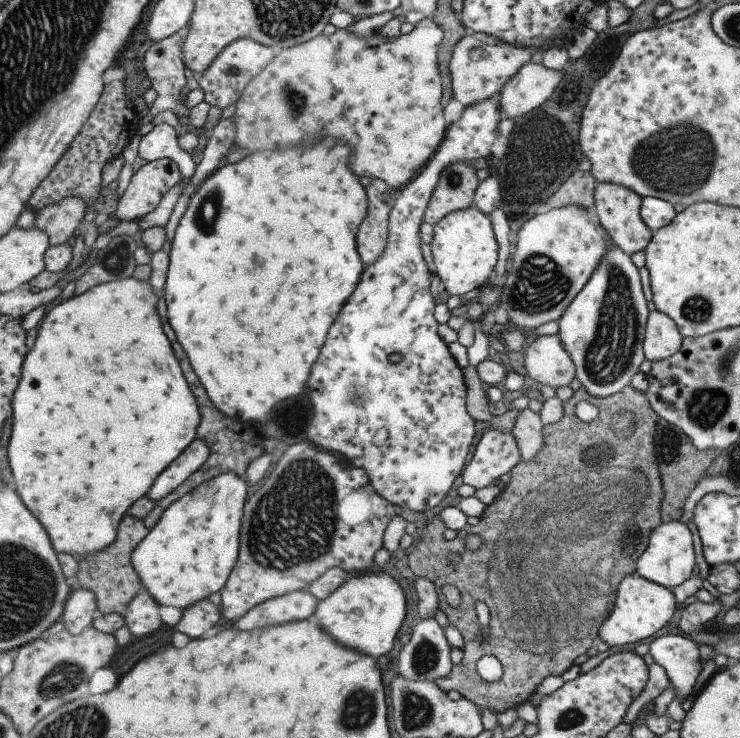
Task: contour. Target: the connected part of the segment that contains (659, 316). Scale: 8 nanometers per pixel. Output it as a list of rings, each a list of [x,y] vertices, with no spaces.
[[[657,310],[651,311],[643,343],[646,358],[654,362],[671,356],[679,350],[682,337],[668,316]]]

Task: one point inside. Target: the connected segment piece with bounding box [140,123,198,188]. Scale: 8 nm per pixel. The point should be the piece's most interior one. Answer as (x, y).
(161, 142)

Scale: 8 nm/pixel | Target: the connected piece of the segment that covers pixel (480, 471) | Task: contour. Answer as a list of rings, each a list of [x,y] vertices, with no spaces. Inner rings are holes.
[[[490,428],[476,444],[475,456],[466,466],[463,482],[475,489],[490,487],[503,474],[511,473],[521,459],[522,452],[513,431],[503,433]]]

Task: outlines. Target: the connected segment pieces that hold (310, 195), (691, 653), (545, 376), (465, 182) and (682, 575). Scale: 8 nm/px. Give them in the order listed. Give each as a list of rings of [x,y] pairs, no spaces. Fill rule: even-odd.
[[[331,135],[317,139],[309,148],[293,145],[285,150],[255,150],[238,163],[227,163],[219,167],[205,179],[192,196],[189,208],[180,220],[172,242],[168,279],[161,293],[167,301],[169,324],[175,328],[179,342],[191,358],[191,364],[195,364],[195,372],[199,372],[199,378],[205,384],[211,400],[215,400],[219,410],[227,412],[229,416],[267,422],[269,412],[281,400],[303,392],[303,386],[307,386],[311,376],[311,368],[319,360],[321,348],[326,343],[329,328],[362,280],[366,266],[358,251],[358,232],[369,214],[370,202],[366,187],[350,167],[353,154],[354,150],[349,143]]]
[[[665,634],[655,638],[649,648],[655,663],[665,670],[674,697],[682,701],[690,699],[695,694],[693,686],[702,668],[697,643],[679,634]]]
[[[558,334],[533,338],[525,350],[524,362],[528,376],[538,387],[569,386],[577,376],[575,361],[563,346],[562,337]]]
[[[469,164],[447,167],[427,207],[425,221],[435,226],[447,215],[473,206],[479,185],[477,170]]]
[[[672,520],[658,524],[654,528],[649,546],[638,560],[637,574],[657,584],[662,584],[665,588],[673,588],[691,576],[693,562],[695,562],[695,554],[693,554],[691,534],[685,523],[681,524],[679,520]]]

